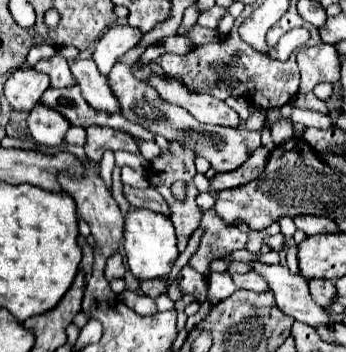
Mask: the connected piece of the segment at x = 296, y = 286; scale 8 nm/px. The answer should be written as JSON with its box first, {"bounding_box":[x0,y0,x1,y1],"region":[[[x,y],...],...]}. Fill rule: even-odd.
{"bounding_box":[222,249,330,327],"region":[[[248,249],[232,251],[230,255],[222,257],[224,261],[248,261],[252,271],[258,271],[262,277],[266,277],[268,287],[272,289],[276,297],[276,305],[282,313],[294,317],[296,321],[302,321],[310,327],[328,325],[330,319],[322,307],[318,307],[310,293],[308,293],[308,281],[304,277],[292,275],[288,267],[282,265],[266,265],[256,259],[254,253]]]}

